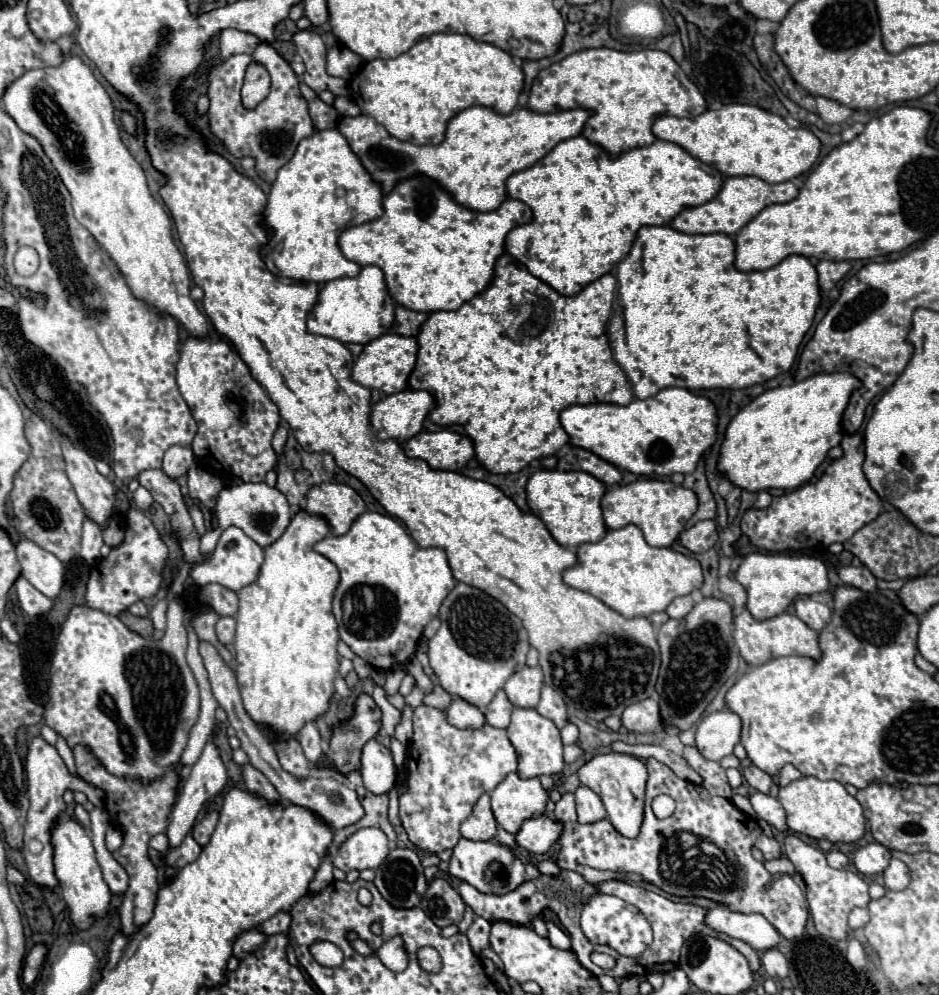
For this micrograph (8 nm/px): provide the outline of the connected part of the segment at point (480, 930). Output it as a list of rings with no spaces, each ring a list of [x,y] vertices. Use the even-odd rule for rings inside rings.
[[[476,916],[476,918],[474,918],[474,922],[472,922],[472,926],[468,928],[466,936],[468,936],[468,940],[470,940],[470,946],[472,946],[474,954],[480,954],[484,948],[488,948],[490,926],[492,926],[492,924],[490,924],[488,920],[484,920],[484,918]]]

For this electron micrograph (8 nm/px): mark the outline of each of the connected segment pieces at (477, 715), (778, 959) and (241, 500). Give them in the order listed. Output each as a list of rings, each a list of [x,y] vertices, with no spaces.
[[[454,698],[450,708],[446,710],[446,718],[456,728],[480,728],[484,726],[484,714],[474,704],[464,702],[462,698]]]
[[[770,948],[764,952],[762,956],[762,966],[766,970],[766,974],[770,974],[772,978],[786,978],[788,976],[788,960],[784,958],[782,952],[778,952],[776,948]]]
[[[260,482],[260,484],[238,484],[238,486],[224,488],[218,496],[218,502],[216,502],[216,518],[218,518],[218,526],[214,530],[208,530],[200,540],[200,552],[202,554],[208,554],[216,548],[220,534],[228,526],[236,526],[236,528],[244,530],[246,536],[250,536],[260,548],[266,548],[284,534],[284,530],[288,528],[288,524],[292,520],[286,496],[282,496],[282,492],[278,492],[276,488],[270,488],[264,482]]]

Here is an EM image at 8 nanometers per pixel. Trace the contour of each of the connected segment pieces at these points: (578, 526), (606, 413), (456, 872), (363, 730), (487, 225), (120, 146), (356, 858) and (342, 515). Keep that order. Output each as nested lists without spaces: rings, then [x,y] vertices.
[[[538,470],[526,484],[526,500],[532,514],[546,524],[554,540],[562,546],[580,546],[602,540],[606,534],[600,508],[602,496],[602,482],[582,471]]]
[[[664,388],[656,396],[646,400],[632,400],[628,406],[616,404],[586,404],[586,406],[568,406],[560,412],[560,424],[566,430],[570,444],[576,448],[586,448],[602,460],[614,464],[620,470],[628,470],[638,476],[670,476],[674,472],[690,474],[694,472],[700,456],[716,440],[716,408],[714,404],[684,388]]]
[[[460,838],[460,842],[454,846],[448,872],[454,878],[472,884],[484,894],[506,894],[516,890],[524,882],[524,864],[512,854],[510,848],[498,842],[474,842]]]
[[[368,694],[358,696],[354,716],[342,722],[330,740],[328,756],[338,772],[352,772],[360,768],[362,746],[380,730],[380,718],[382,712],[376,702]]]
[[[414,176],[406,182],[400,182],[382,202],[384,214],[378,220],[346,228],[340,238],[342,254],[360,264],[368,266],[374,264],[384,272],[388,294],[400,306],[414,310],[414,312],[438,312],[442,310],[458,310],[466,300],[472,300],[478,292],[482,292],[492,276],[494,276],[494,262],[504,252],[504,238],[506,234],[532,220],[530,208],[514,198],[506,198],[496,210],[492,212],[476,212],[460,206],[454,198],[444,192],[434,180],[428,176]]]
[[[64,54],[60,66],[36,68],[20,76],[14,84],[6,88],[2,98],[4,110],[20,126],[22,132],[34,136],[56,172],[60,174],[64,186],[72,196],[72,208],[76,220],[100,242],[100,246],[110,254],[110,258],[120,268],[132,294],[158,310],[160,316],[172,316],[182,324],[190,336],[208,334],[208,320],[198,310],[196,302],[190,298],[190,274],[188,266],[172,240],[172,224],[164,208],[152,198],[146,176],[134,156],[128,152],[120,138],[120,128],[114,118],[114,106],[104,90],[104,86],[94,78],[92,70],[82,62],[80,56]]]
[[[360,828],[350,836],[336,852],[334,866],[350,872],[350,870],[364,870],[372,868],[376,870],[384,858],[388,856],[388,840],[386,834],[378,828]]]
[[[324,482],[306,494],[304,512],[312,516],[322,516],[328,526],[332,524],[332,534],[342,534],[350,530],[350,524],[366,510],[362,498],[346,484]]]

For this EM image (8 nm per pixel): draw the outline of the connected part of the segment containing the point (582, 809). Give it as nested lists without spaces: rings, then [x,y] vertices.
[[[580,786],[574,794],[576,794],[576,810],[580,824],[592,824],[606,818],[606,810],[598,794],[594,794],[586,786]]]

